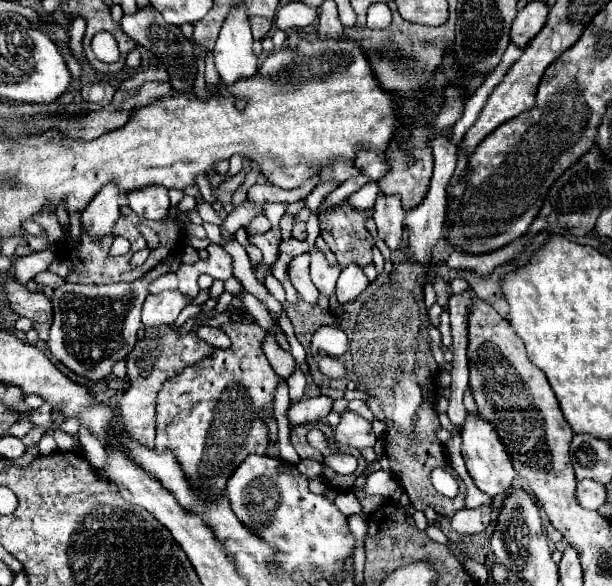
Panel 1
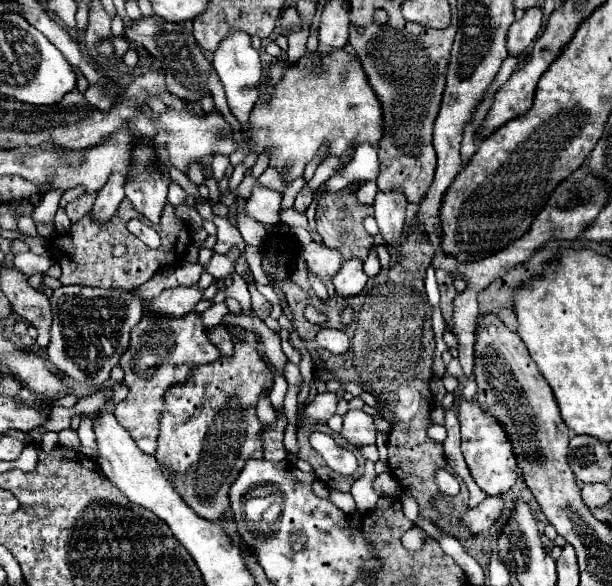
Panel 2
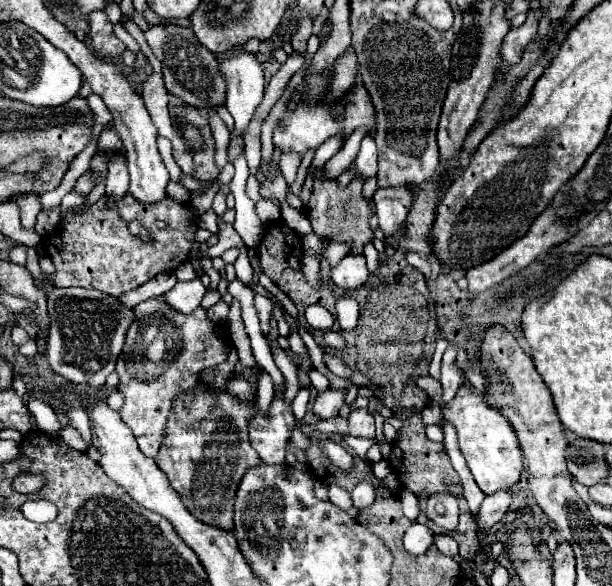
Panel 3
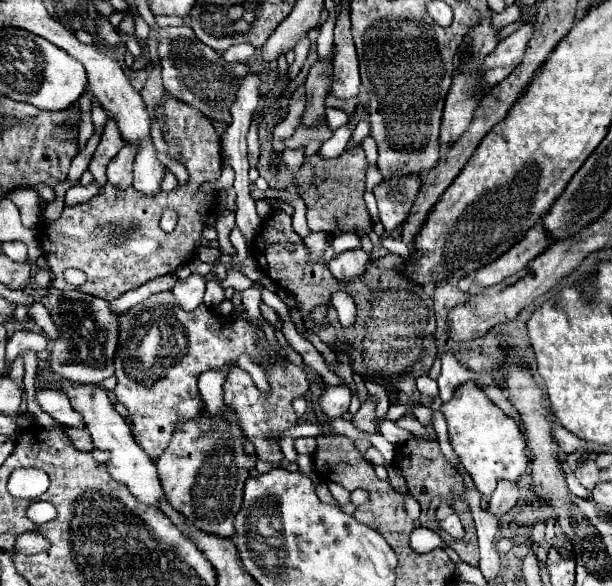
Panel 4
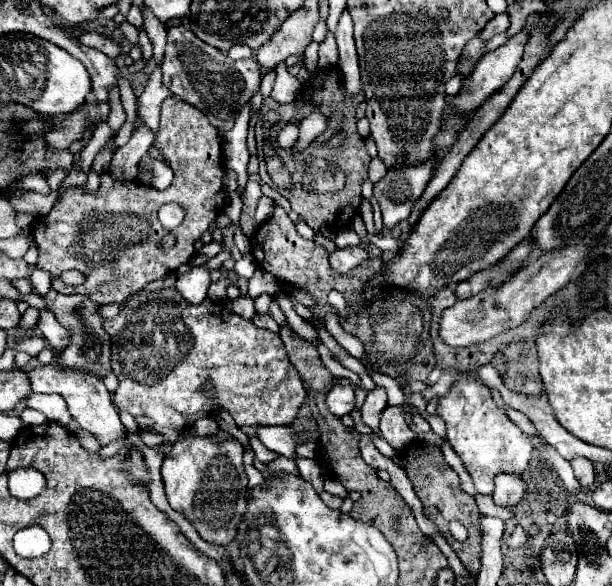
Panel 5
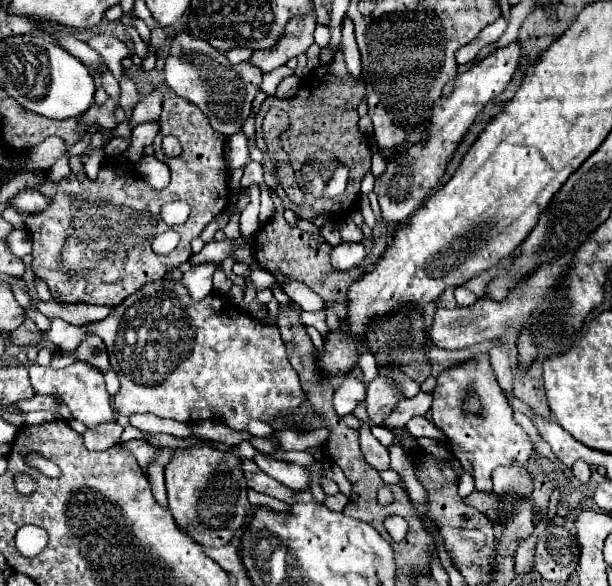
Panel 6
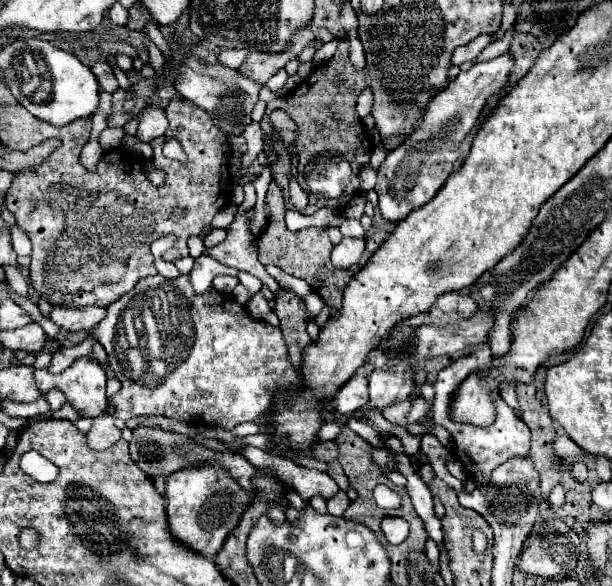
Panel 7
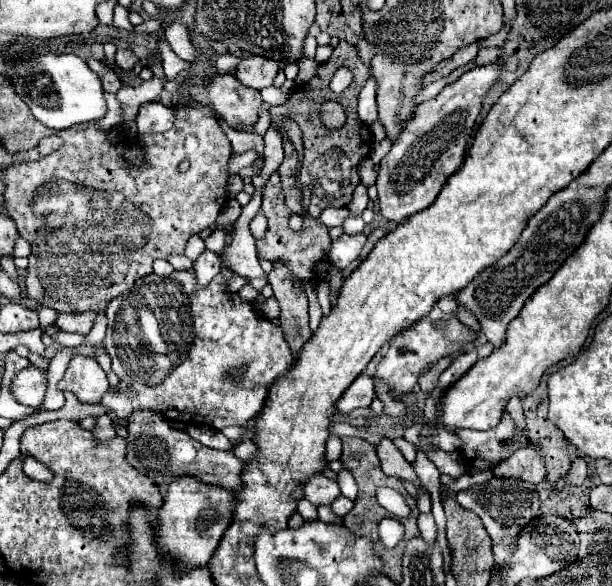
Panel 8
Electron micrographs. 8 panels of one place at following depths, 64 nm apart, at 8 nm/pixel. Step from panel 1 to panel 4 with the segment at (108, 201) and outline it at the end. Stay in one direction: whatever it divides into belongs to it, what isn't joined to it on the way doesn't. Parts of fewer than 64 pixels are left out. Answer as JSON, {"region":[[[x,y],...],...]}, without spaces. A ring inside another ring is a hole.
{"region":[[[124,144],[122,150],[108,164],[108,182],[116,188],[128,188],[132,184],[132,160],[136,156],[136,144]]]}

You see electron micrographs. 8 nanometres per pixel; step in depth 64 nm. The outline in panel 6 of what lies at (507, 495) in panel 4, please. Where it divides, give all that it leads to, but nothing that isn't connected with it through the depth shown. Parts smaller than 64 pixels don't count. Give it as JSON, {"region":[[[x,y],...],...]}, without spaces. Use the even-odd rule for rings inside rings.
{"region":[[[526,466],[496,468],[496,472],[492,472],[492,482],[496,494],[514,492],[518,496],[530,496],[534,490],[534,482]]]}

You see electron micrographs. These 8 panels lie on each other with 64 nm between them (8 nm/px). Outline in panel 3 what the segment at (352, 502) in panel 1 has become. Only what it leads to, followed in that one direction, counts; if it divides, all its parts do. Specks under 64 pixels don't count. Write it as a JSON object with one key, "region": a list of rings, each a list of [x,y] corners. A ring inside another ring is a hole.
{"region":[[[336,484],[330,486],[330,500],[332,500],[332,504],[336,504],[336,506],[342,508],[342,510],[350,510],[350,508],[352,508],[350,492],[346,492],[344,488],[340,488],[340,486],[336,486]]]}

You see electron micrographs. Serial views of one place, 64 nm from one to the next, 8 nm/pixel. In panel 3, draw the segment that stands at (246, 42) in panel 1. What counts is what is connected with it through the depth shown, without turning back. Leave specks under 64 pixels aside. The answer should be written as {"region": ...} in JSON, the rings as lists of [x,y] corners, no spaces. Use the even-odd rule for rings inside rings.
{"region":[[[238,52],[228,60],[220,62],[220,72],[228,84],[226,108],[234,118],[234,134],[244,134],[254,110],[264,96],[264,74],[254,54]]]}

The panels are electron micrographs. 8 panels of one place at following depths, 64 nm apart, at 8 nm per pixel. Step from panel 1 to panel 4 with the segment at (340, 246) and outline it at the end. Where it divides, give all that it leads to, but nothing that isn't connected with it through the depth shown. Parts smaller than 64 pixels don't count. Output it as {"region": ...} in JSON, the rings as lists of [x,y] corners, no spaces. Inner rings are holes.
{"region":[[[348,142],[346,150],[342,156],[338,158],[322,158],[320,154],[314,154],[310,158],[304,158],[304,164],[300,166],[298,172],[290,172],[290,182],[286,186],[294,186],[298,196],[304,200],[306,204],[306,218],[308,218],[308,226],[312,232],[326,232],[330,234],[330,224],[338,224],[336,232],[370,232],[372,228],[372,220],[370,214],[366,210],[364,204],[364,180],[366,180],[366,156],[360,144],[352,144]]]}

